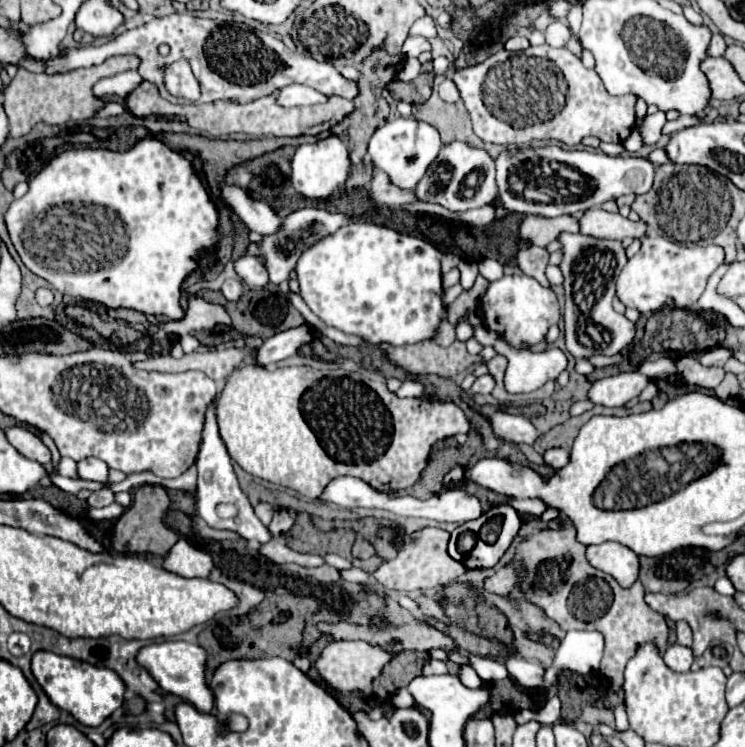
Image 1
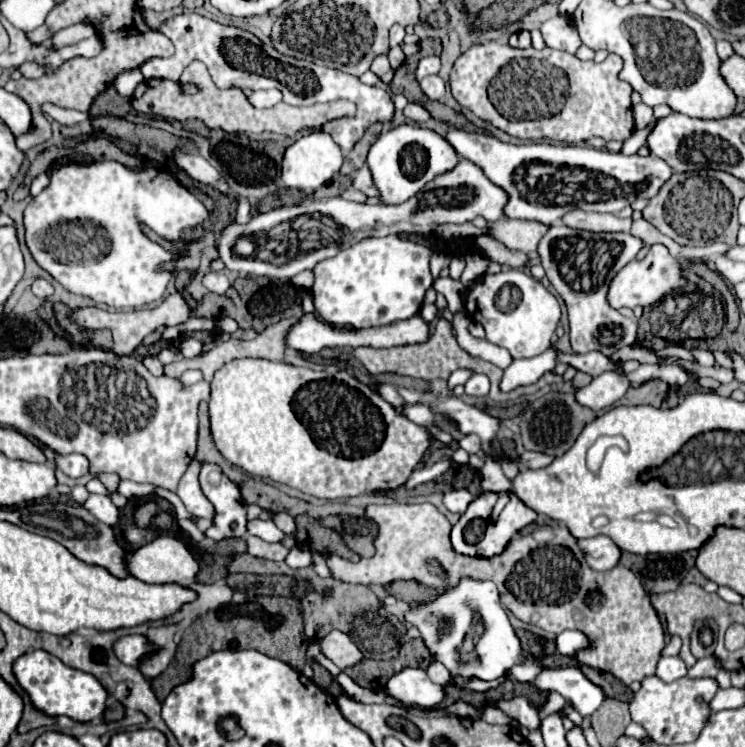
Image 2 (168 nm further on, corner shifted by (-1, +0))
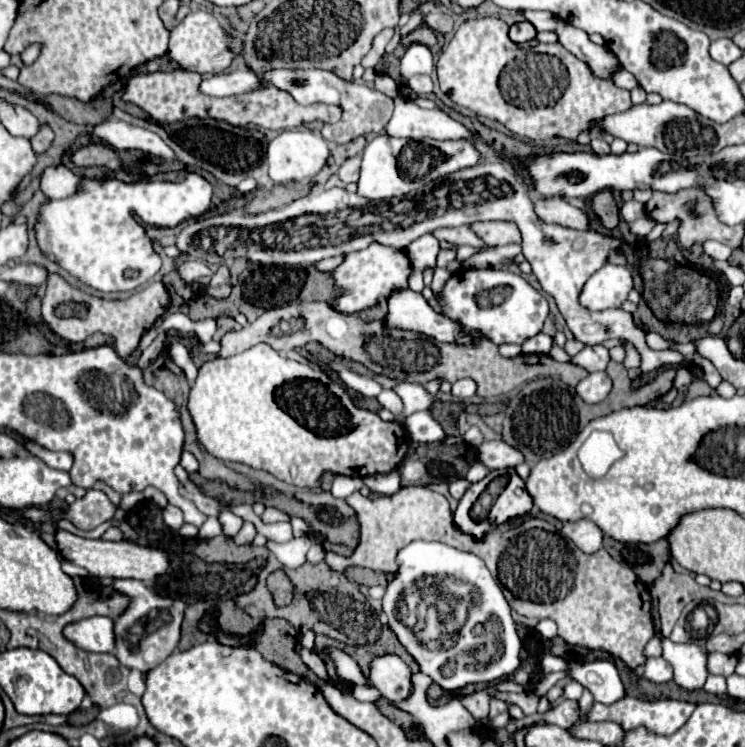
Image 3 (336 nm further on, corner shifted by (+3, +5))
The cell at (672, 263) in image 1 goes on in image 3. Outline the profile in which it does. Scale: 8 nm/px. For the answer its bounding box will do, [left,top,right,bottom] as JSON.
[580,264,632,310]

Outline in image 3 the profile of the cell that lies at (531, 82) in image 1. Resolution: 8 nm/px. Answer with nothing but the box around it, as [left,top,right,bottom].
[438,18,632,140]

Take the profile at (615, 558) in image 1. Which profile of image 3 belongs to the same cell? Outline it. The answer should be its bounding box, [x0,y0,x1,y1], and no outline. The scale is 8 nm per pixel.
[562,518,602,554]

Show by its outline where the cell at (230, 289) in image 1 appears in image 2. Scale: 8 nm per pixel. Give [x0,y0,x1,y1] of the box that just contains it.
[202,273,230,295]

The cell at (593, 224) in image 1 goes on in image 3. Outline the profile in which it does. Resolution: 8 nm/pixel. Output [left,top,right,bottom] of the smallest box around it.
[534,198,588,230]

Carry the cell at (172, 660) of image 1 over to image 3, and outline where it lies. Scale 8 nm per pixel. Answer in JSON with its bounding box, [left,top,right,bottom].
[62,616,114,652]

